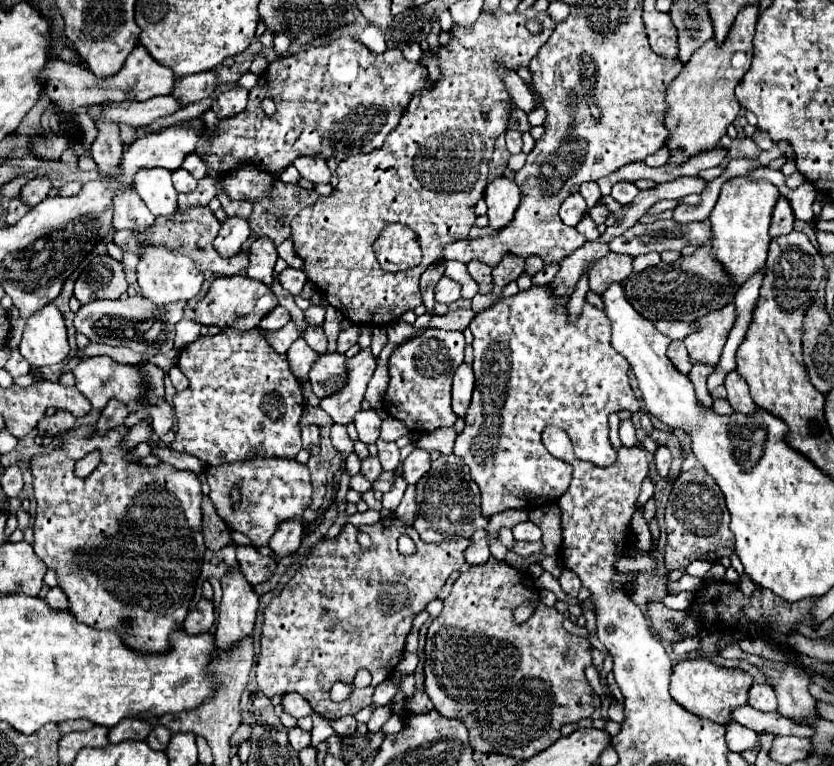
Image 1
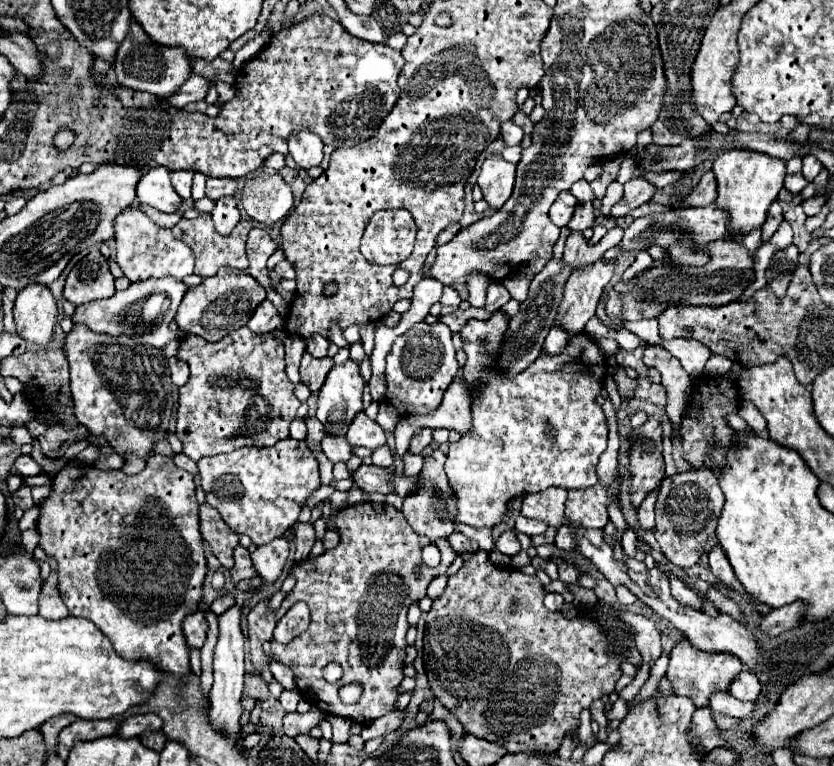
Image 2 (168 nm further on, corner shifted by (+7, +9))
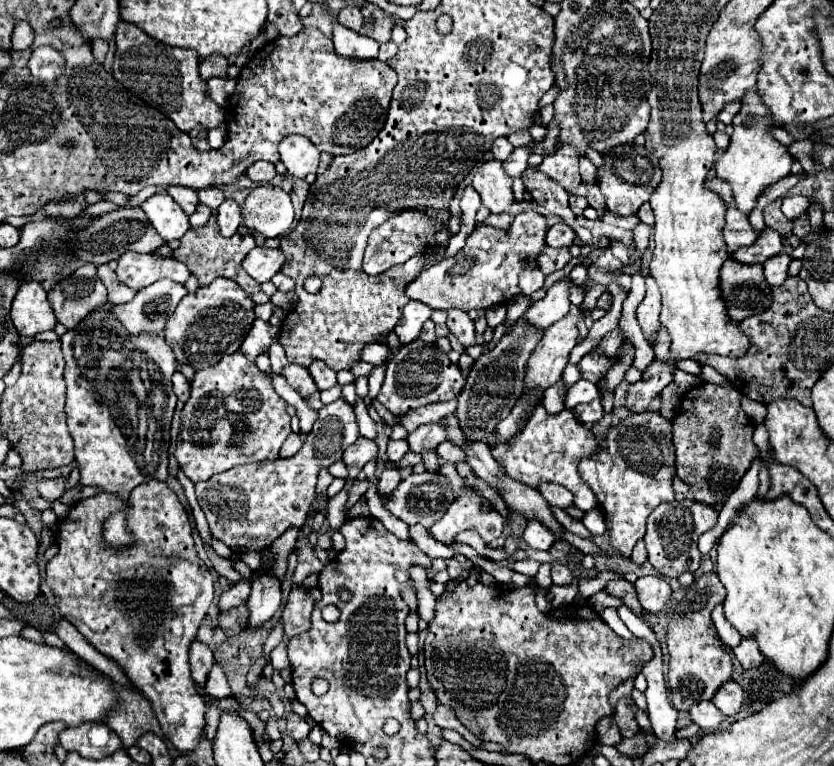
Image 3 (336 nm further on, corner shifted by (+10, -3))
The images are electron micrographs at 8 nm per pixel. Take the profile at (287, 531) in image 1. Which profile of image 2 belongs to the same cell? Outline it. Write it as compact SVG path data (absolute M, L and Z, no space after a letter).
M281 536L259 546L251 554L251 560L257 568L257 574L263 578L263 582L273 582L275 578L279 578L287 562L287 556L289 556L289 540Z

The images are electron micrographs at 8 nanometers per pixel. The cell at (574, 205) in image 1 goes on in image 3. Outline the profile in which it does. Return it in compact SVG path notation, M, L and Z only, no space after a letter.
M558 222L554 224L548 234L546 234L546 244L550 248L566 248L566 246L572 246L574 244L574 232L570 226L566 226L564 222Z

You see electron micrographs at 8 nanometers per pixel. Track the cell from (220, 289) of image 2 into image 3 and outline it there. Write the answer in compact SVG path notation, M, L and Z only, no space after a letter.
M216 278L212 284L198 288L182 298L174 314L168 316L164 336L174 350L178 364L190 364L194 368L208 368L224 354L232 354L240 348L250 326L254 322L252 298L228 278Z

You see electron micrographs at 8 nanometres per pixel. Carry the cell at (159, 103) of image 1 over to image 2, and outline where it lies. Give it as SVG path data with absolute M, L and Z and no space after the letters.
M191 74L189 80L179 88L179 92L163 98L167 104L175 106L175 108L183 108L191 102L197 102L197 100L203 100L207 96L207 86L209 86L209 80L203 78L203 76L197 76L197 74Z

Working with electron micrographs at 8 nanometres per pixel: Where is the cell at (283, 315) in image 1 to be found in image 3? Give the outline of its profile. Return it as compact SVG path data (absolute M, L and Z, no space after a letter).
M254 320L252 330L240 346L240 352L244 352L244 356L250 356L250 360L254 362L256 356L264 354L274 340L278 340L278 328L264 320Z

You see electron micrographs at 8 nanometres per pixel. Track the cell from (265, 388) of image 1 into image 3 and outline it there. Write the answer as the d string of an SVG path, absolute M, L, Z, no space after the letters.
M234 352L218 364L196 372L192 394L182 410L176 460L192 482L210 480L214 474L236 464L276 460L290 432L286 400L274 392L270 376L260 372L242 352Z

